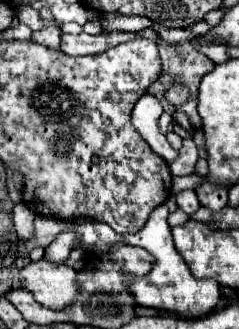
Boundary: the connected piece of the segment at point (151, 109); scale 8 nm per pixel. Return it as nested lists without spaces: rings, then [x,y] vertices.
[[[144,94],[132,110],[132,126],[160,158],[164,158],[166,162],[172,162],[178,156],[178,152],[170,148],[168,140],[158,130],[158,120],[162,113],[163,107],[160,100],[150,94]]]

